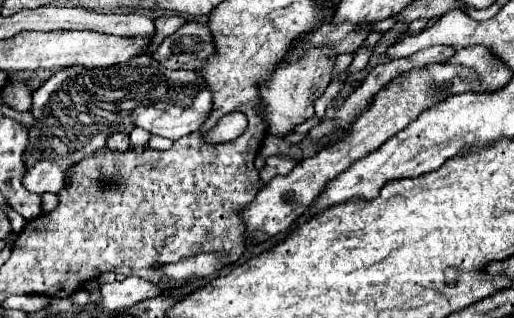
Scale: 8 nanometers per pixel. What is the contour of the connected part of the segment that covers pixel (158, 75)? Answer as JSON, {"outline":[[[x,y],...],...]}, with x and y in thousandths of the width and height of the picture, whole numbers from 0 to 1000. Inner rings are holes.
{"outline":[[[286,170],[263,176],[243,201],[228,201],[216,214],[126,214],[123,226],[103,233],[91,258],[84,258],[64,296],[64,396],[56,403],[56,459],[49,472],[49,522],[53,547],[45,579],[56,604],[115,604],[126,585],[130,541],[165,491],[185,491],[185,478],[208,459],[208,434],[224,415],[251,421],[259,403],[278,403],[294,421],[348,440],[368,415],[379,415],[395,396],[414,340],[414,289],[407,264],[387,233],[387,252],[375,252],[372,233],[387,233],[383,220],[329,220],[317,214],[305,189]]]}

